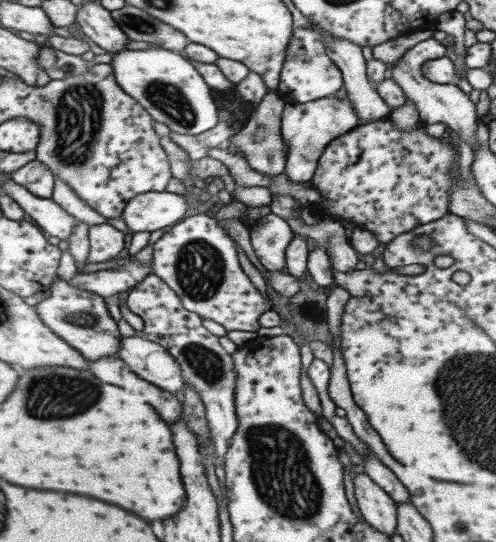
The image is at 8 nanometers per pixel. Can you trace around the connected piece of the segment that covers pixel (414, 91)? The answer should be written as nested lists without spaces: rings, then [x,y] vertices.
[[[433,38],[422,40],[411,46],[398,58],[393,65],[388,65],[389,76],[401,89],[403,95],[409,98],[416,107],[418,118],[421,122],[427,124],[436,124],[442,122],[446,127],[451,128],[459,135],[460,139],[471,146],[475,143],[475,128],[479,124],[478,117],[474,112],[474,105],[468,94],[456,88],[454,83],[436,84],[430,82],[422,73],[421,66],[423,62],[430,59],[440,58],[446,52],[445,46]]]

